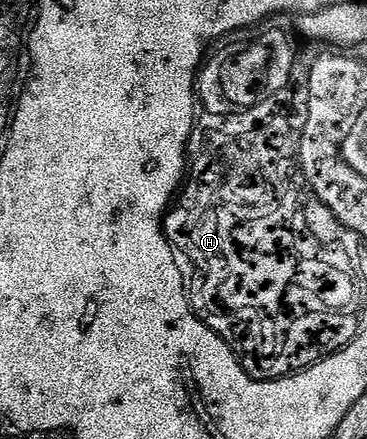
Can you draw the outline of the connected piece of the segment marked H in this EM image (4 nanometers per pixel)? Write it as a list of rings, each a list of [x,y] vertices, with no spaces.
[[[228,143],[221,148],[224,149],[226,157],[218,159],[222,165],[216,165],[218,169],[222,169],[215,180],[217,186],[212,187],[208,185],[209,182],[196,180],[194,175],[186,175],[184,165],[181,173],[176,173],[176,185],[170,190],[170,195],[158,214],[157,228],[166,235],[164,246],[169,256],[174,259],[175,269],[181,273],[184,290],[182,299],[185,300],[188,311],[196,317],[196,321],[208,325],[212,333],[226,340],[226,344],[234,350],[237,363],[250,377],[267,384],[275,383],[288,379],[342,350],[338,343],[339,318],[312,315],[298,319],[290,327],[288,313],[288,321],[284,325],[284,315],[280,315],[278,305],[282,303],[282,291],[287,293],[286,287],[282,287],[282,283],[274,283],[274,287],[270,287],[270,251],[274,251],[274,255],[278,255],[278,251],[286,251],[286,219],[290,219],[290,197],[280,197],[280,193],[272,193],[274,187],[270,183],[276,175],[287,179],[299,178],[300,167],[282,167],[276,172],[267,168],[240,175],[239,171],[230,168]]]

